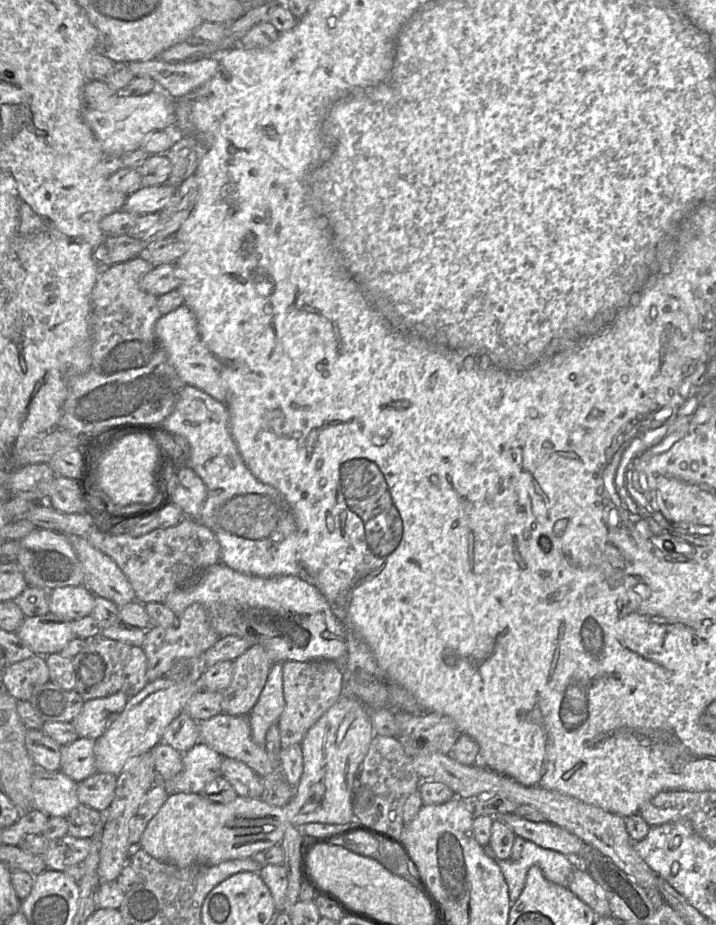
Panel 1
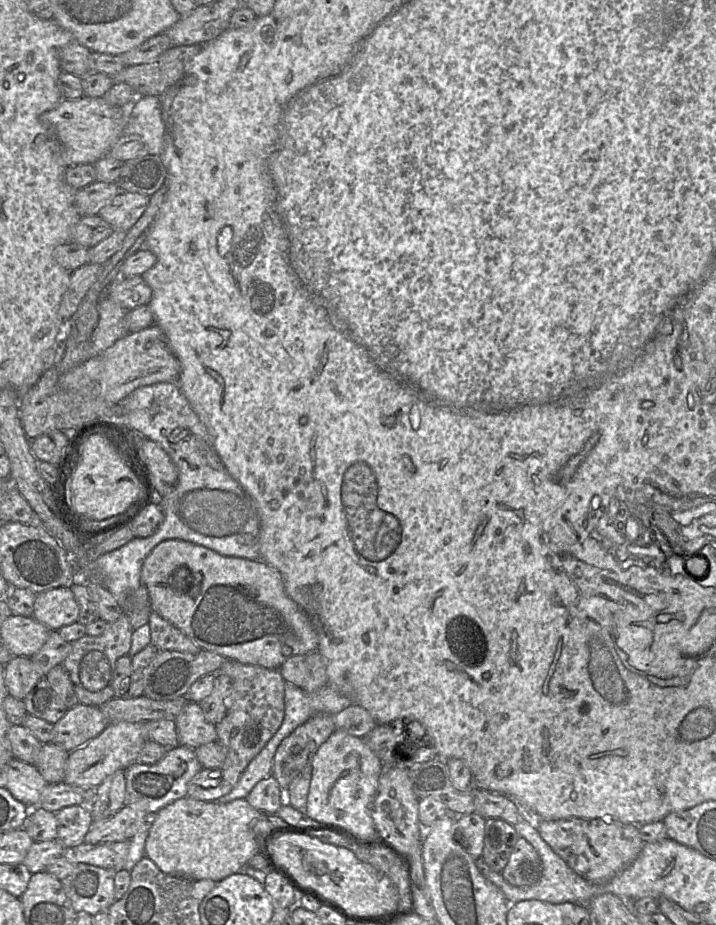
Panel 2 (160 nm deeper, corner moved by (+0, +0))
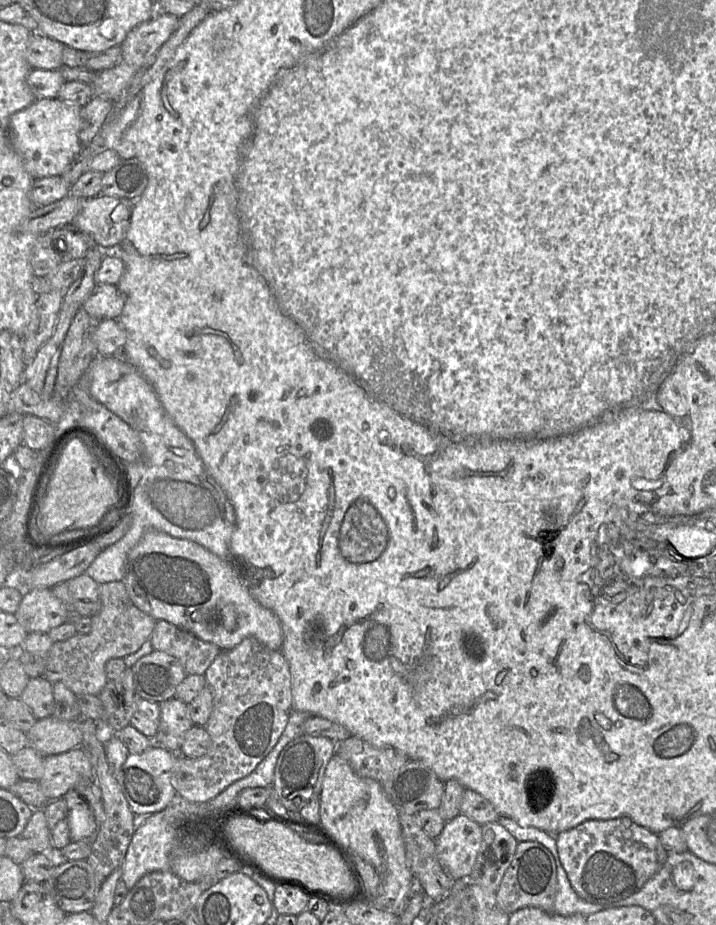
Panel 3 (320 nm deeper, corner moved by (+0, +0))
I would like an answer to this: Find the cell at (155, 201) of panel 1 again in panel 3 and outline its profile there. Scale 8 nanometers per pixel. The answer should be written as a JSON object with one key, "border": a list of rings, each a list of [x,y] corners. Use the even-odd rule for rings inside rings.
{"border":[[[97,197],[82,199],[82,208],[72,226],[89,235],[96,247],[115,251],[126,238],[130,227],[134,201],[126,198]]]}

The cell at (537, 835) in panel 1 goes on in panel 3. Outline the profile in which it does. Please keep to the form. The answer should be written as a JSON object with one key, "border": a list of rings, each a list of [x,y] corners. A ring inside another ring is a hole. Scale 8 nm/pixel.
{"border":[[[628,817],[586,820],[556,836],[560,861],[575,892],[595,904],[611,904],[638,892],[667,859],[658,835]]]}

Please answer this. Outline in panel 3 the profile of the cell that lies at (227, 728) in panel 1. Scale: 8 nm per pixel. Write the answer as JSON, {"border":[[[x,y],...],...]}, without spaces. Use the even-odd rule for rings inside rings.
{"border":[[[171,698],[159,704],[160,723],[156,736],[152,739],[156,745],[179,753],[186,732],[194,725],[187,704],[177,698]]]}

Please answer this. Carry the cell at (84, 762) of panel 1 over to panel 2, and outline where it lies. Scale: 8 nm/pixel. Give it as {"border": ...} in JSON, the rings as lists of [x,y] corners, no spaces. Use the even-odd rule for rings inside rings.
{"border":[[[54,743],[42,744],[33,764],[48,784],[64,781],[69,752]]]}

